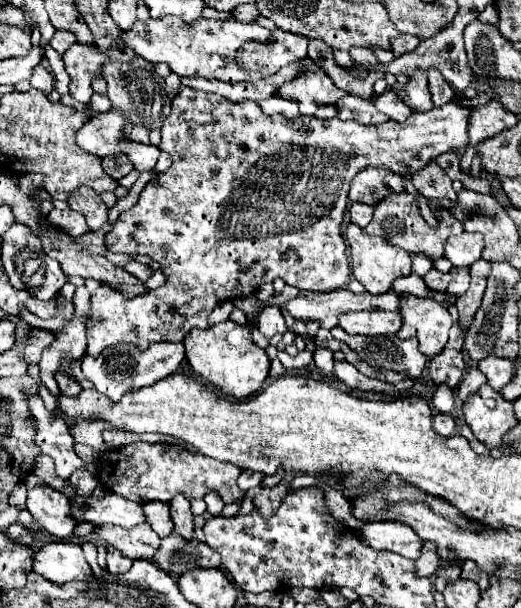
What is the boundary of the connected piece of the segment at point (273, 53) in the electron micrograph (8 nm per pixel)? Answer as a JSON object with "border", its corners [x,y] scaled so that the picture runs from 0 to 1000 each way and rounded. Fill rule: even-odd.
{"border":[[[345,30],[265,33],[226,63],[226,69],[253,79],[261,92],[276,95],[288,105],[322,105],[326,115],[342,125],[415,128],[430,135],[495,132],[518,125],[541,109],[568,102],[572,95],[587,95],[591,79],[591,63],[572,56],[545,49],[511,49],[491,39],[464,39],[453,33],[392,30],[380,30],[369,39],[357,39]],[[495,66],[518,66],[522,72],[503,72]],[[453,92],[461,92],[457,102]]]}

